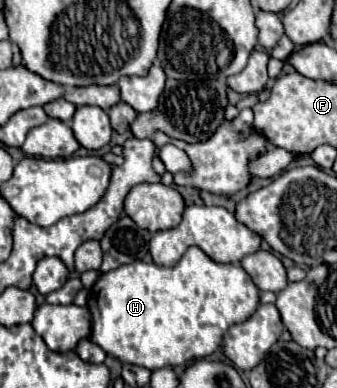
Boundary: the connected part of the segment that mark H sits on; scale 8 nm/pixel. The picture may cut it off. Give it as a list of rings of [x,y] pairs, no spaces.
[[[192,246],[172,268],[132,262],[110,270],[92,286],[90,340],[120,362],[148,370],[184,366],[216,352],[228,326],[246,322],[260,304],[260,290],[236,264],[212,262]]]

